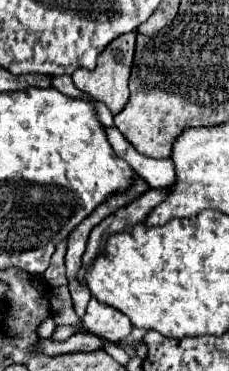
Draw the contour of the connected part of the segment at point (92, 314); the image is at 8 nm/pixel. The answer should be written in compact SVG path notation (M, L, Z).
M89 301L87 313L83 317L83 325L93 335L111 339L115 343L119 339L127 337L131 333L131 329L133 329L129 317L125 317L117 309L109 309L109 305L99 305L99 301Z

